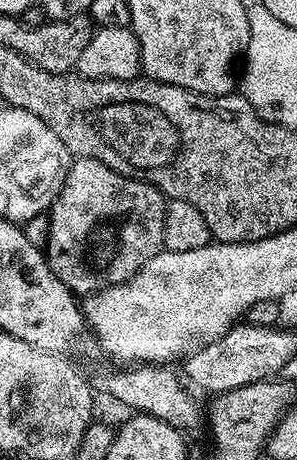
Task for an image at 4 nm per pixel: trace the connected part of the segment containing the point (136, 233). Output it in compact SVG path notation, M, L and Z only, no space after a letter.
M74 159L62 189L47 212L49 241L43 251L55 278L81 298L116 284L128 284L145 263L162 251L166 203L166 197L153 184L119 174L98 160Z

